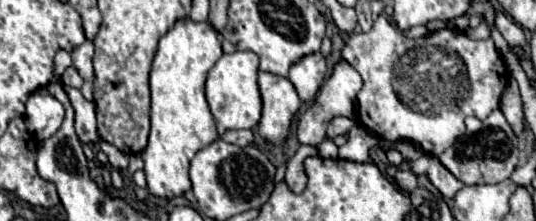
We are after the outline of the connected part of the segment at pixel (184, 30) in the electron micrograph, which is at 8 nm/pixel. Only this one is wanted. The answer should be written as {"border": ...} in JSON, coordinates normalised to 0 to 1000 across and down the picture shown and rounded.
{"border":[[[353,77],[334,86],[300,176],[297,213],[285,267],[285,312],[278,335],[278,389],[282,425],[280,498],[280,606],[278,656],[271,665],[267,729],[271,729],[271,783],[274,783],[274,846],[293,891],[330,891],[341,882],[353,846],[353,729],[364,710],[364,692],[390,647],[405,629],[401,548],[390,502],[390,475],[382,457],[382,357],[390,312],[401,294],[401,276],[416,249],[412,222],[412,158],[409,140],[390,104],[368,104]]]}

